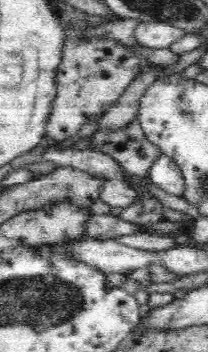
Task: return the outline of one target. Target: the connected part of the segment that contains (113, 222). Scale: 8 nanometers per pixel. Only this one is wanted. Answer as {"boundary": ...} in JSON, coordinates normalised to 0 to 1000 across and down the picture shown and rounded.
{"boundary":[[[524,605],[486,614],[438,611],[413,631],[399,668],[490,685],[563,676],[563,670],[630,670],[659,665],[668,653],[678,648],[659,645],[659,636],[611,631],[582,622],[582,614],[538,614]]]}

